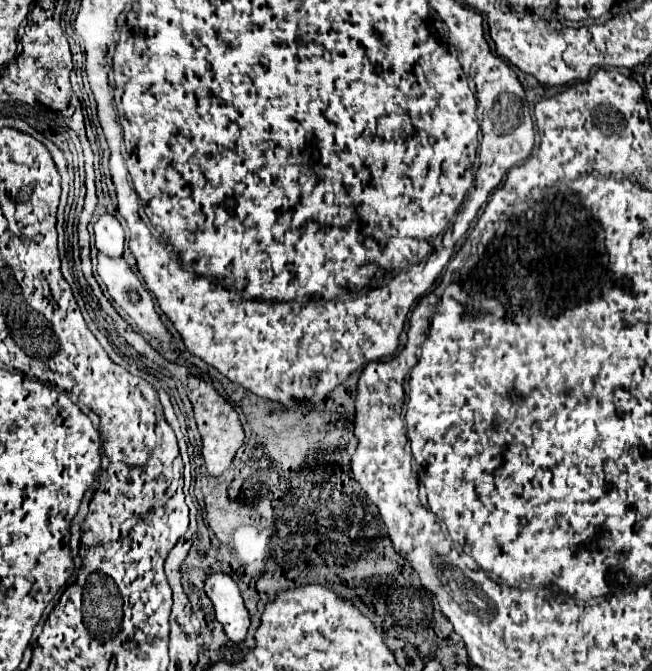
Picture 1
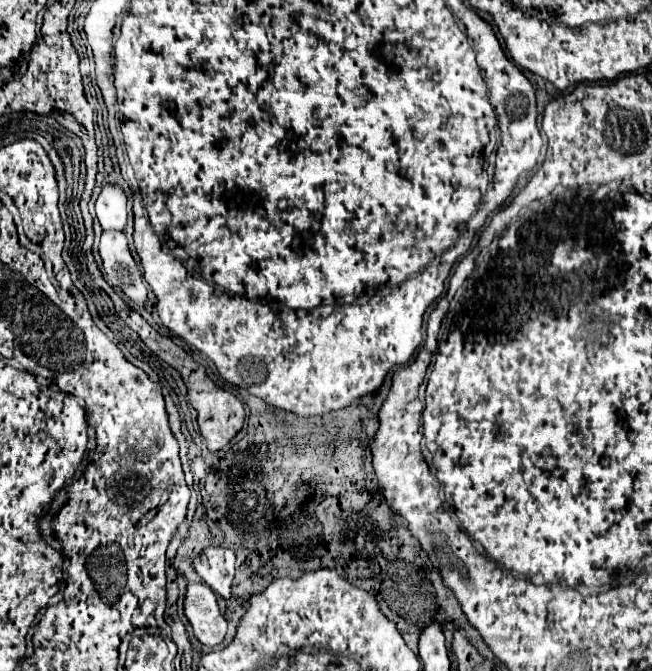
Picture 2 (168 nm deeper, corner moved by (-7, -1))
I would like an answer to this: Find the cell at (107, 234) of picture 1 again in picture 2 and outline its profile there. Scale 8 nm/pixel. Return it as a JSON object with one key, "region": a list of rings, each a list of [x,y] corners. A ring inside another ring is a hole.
{"region":[[[104,183],[96,199],[96,215],[102,229],[126,227],[126,191],[116,183]]]}

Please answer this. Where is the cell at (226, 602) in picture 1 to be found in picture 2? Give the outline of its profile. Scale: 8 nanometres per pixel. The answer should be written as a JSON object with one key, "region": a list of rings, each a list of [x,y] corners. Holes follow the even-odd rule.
{"region":[[[206,547],[196,559],[194,569],[200,579],[216,591],[220,597],[230,597],[230,587],[234,579],[234,553],[226,547]]]}

